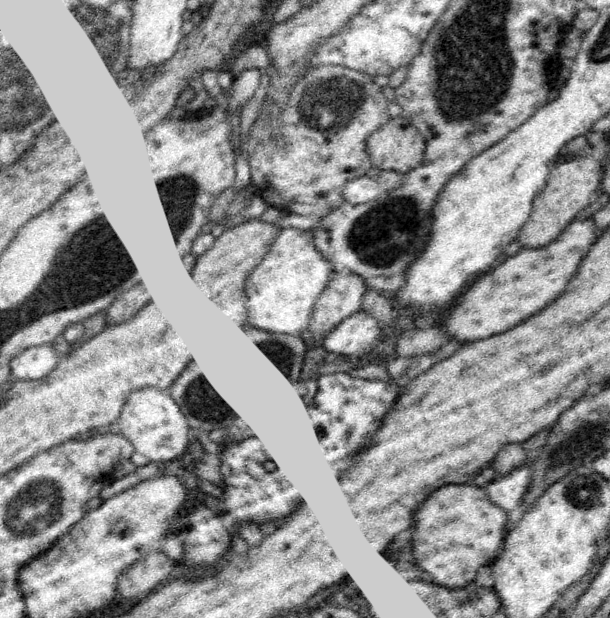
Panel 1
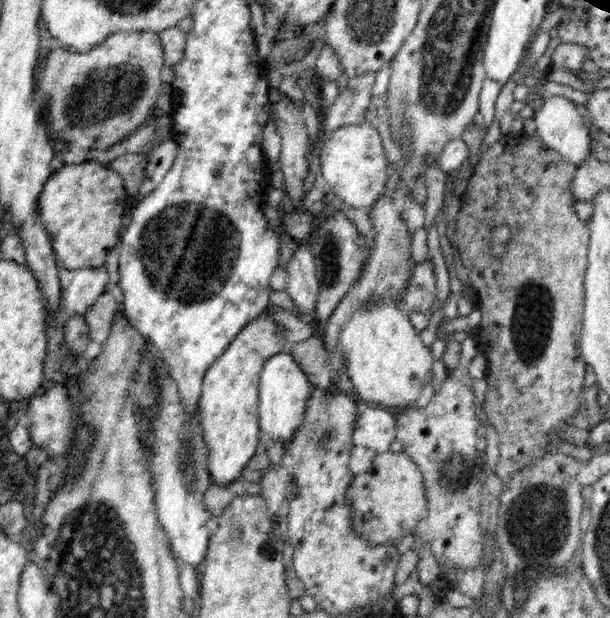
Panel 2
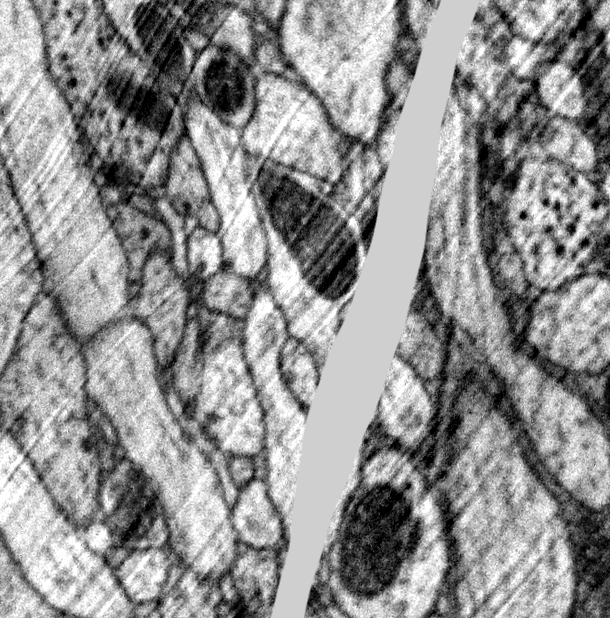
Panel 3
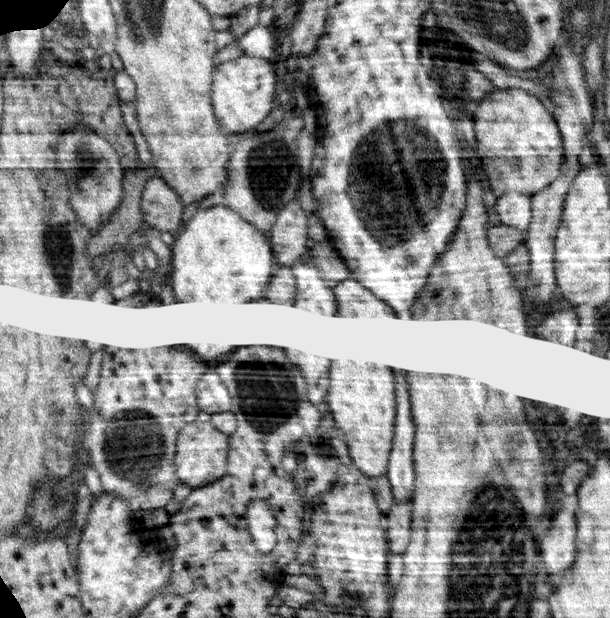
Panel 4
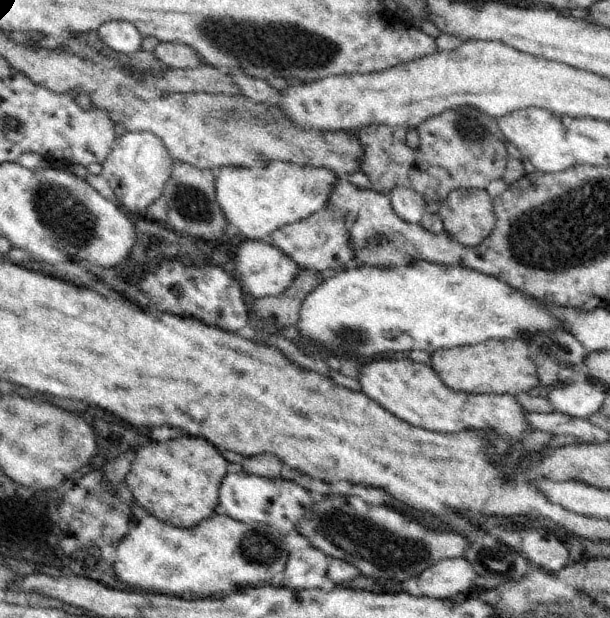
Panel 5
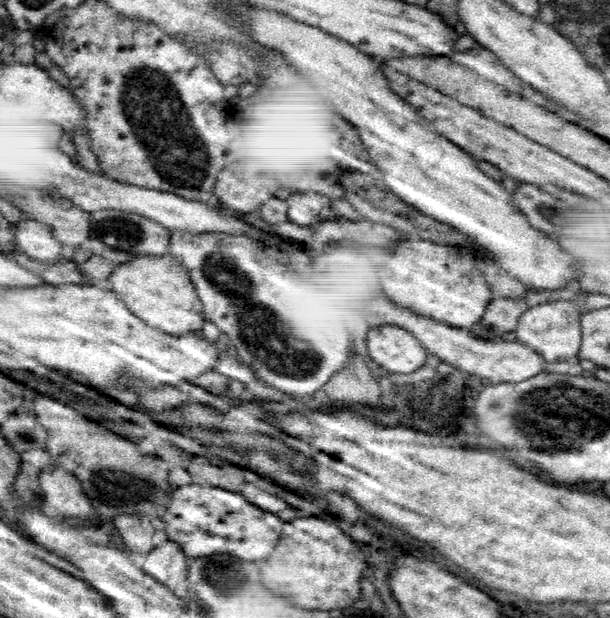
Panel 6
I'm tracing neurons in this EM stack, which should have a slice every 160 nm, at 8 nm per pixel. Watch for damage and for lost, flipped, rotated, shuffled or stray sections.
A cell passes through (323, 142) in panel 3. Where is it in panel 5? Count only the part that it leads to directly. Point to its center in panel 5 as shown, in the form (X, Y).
(500, 368)

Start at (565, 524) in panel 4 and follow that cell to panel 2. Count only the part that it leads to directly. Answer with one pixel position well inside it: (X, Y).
(37, 604)

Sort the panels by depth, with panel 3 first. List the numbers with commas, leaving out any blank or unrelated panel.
3, 6, 5, 1, 4, 2

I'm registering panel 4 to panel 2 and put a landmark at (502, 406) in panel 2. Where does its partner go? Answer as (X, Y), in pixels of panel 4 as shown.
(85, 381)

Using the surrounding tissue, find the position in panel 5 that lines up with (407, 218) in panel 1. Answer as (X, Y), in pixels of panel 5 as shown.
(410, 252)

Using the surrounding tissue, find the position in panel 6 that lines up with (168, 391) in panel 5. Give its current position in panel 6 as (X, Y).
(384, 496)

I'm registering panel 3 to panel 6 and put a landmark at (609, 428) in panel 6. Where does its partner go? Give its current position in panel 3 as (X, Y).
(377, 597)

